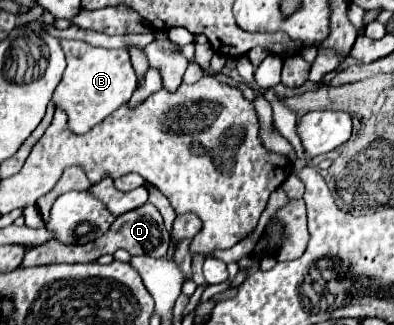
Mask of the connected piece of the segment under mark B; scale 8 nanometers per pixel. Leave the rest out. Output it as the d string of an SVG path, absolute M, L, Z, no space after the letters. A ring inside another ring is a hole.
M61 39L59 43L67 57L67 69L51 101L57 109L67 113L69 129L77 135L83 135L131 99L131 93L137 89L137 77L131 67L129 51L125 49L101 49L85 41L67 39Z

